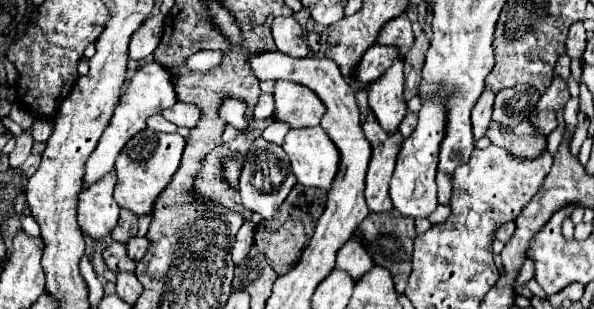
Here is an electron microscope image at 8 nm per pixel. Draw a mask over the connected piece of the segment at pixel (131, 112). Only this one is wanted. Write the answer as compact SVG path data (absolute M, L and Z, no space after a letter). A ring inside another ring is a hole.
M146 61L142 67L136 69L136 73L132 75L132 79L128 81L128 87L122 95L122 99L118 101L118 107L114 109L114 115L110 119L110 125L106 127L98 147L94 149L94 153L90 155L90 159L86 161L86 175L84 175L84 185L92 185L94 181L98 181L102 175L110 173L114 169L116 157L120 153L120 149L126 145L126 141L130 137L134 137L136 133L140 133L142 129L146 129L146 119L154 113L160 113L168 107L172 107L176 103L176 93L174 93L174 85L172 85L172 77L170 73L158 65L156 61Z

